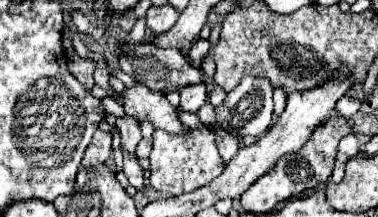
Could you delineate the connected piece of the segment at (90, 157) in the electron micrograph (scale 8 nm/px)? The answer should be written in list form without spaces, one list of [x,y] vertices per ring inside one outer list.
[[[97,129],[89,149],[85,151],[85,157],[83,157],[81,165],[83,167],[97,167],[97,165],[101,165],[109,159],[111,151],[113,151],[111,149],[111,133],[105,133],[105,131]]]

